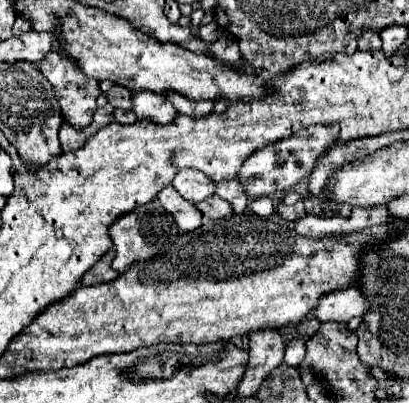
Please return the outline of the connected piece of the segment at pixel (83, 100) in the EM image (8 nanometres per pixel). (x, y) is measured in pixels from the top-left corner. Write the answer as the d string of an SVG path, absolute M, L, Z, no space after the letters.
M50 51L46 55L46 59L42 59L38 63L38 69L52 83L56 99L62 107L64 121L72 123L74 127L86 127L92 121L92 115L96 111L96 99L102 93L100 83L96 79L86 79L86 75L82 75L82 71L78 71L78 67L74 67L74 59L66 59L66 55L62 55L58 51Z

